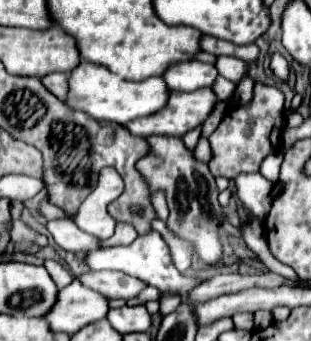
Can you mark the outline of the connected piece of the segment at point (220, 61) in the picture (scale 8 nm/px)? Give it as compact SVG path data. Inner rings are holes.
M216 56L214 66L216 66L216 70L218 70L224 78L232 80L234 84L238 84L240 78L248 74L246 64L244 64L240 58L232 58L232 56Z

